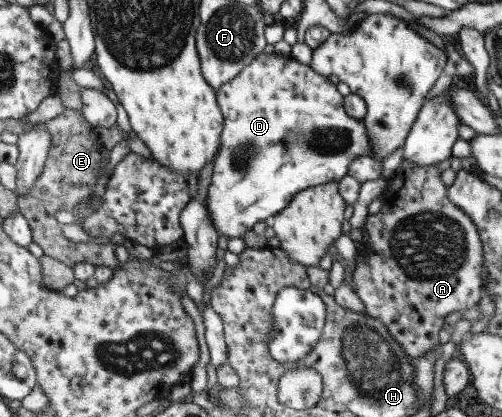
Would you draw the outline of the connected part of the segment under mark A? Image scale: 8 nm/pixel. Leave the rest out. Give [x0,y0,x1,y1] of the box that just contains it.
[352,157,486,359]

